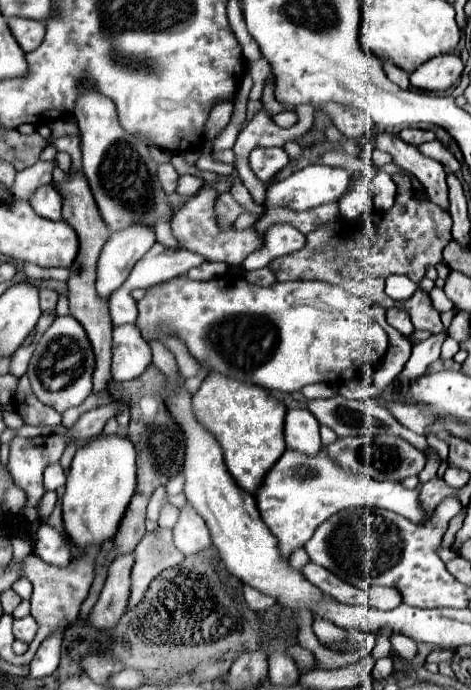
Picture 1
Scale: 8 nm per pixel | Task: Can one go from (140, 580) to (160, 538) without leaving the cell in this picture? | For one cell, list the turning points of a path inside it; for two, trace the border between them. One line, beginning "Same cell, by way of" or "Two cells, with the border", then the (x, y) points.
Same cell, by way of (150, 559)

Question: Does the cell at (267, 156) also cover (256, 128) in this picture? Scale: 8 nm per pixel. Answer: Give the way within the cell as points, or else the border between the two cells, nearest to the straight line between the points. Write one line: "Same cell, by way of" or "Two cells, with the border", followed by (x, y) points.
Two cells, with the border (266, 186), (255, 175), (255, 172), (249, 165), (249, 155), (251, 154), (251, 151), (257, 147), (283, 147)

